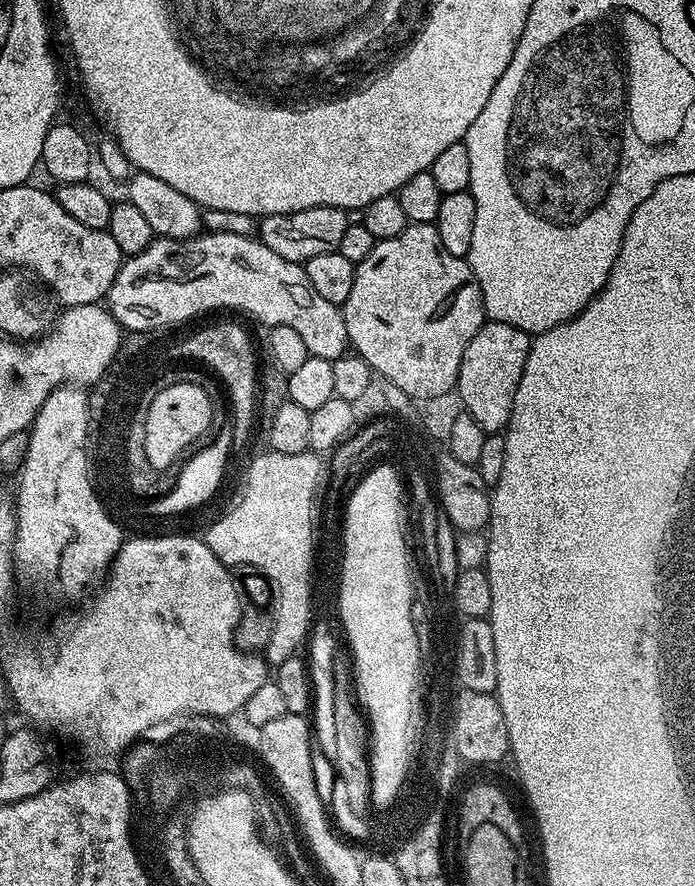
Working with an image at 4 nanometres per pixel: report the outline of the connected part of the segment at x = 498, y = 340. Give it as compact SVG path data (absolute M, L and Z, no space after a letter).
M488 320L478 334L470 338L470 346L466 346L466 354L462 354L455 391L460 392L463 411L482 426L485 434L500 434L507 429L514 394L518 390L518 382L522 382L522 370L531 345L529 333L497 320Z

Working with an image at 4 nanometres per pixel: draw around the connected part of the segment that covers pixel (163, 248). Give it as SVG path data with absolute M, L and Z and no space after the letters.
M205 231L188 240L171 240L165 236L153 239L146 250L127 257L121 263L110 290L114 290L116 298L124 298L124 304L128 302L128 306L130 302L154 302L152 306L142 308L158 308L158 320L169 320L173 326L179 326L183 320L192 320L203 312L212 312L215 308L233 308L236 312L245 312L261 320L264 326L294 326L302 342L306 342L309 356L335 361L350 348L341 305L326 302L326 298L322 298L322 294L310 286L310 278L306 278L303 264L281 258L270 250L270 246L250 236Z

